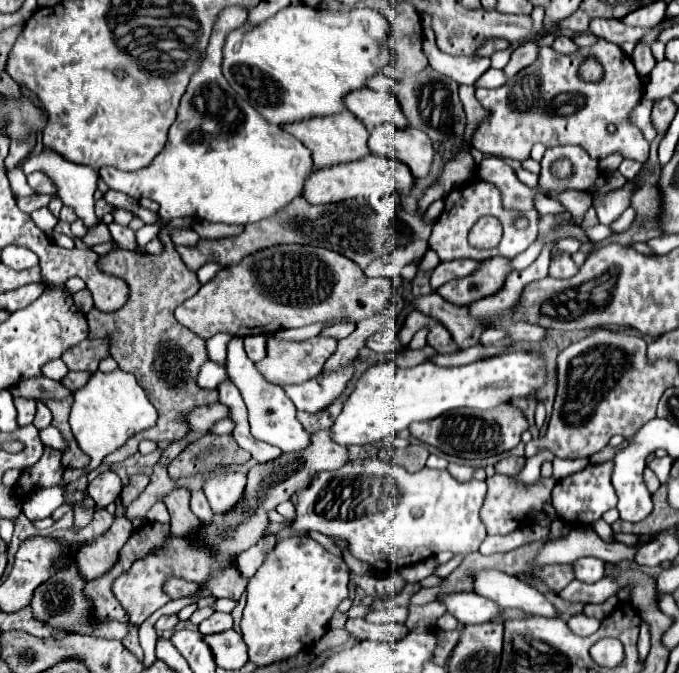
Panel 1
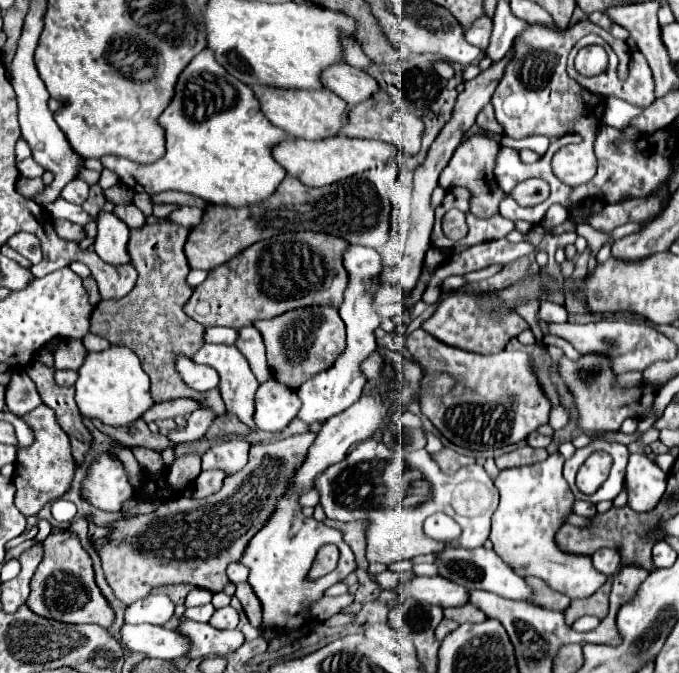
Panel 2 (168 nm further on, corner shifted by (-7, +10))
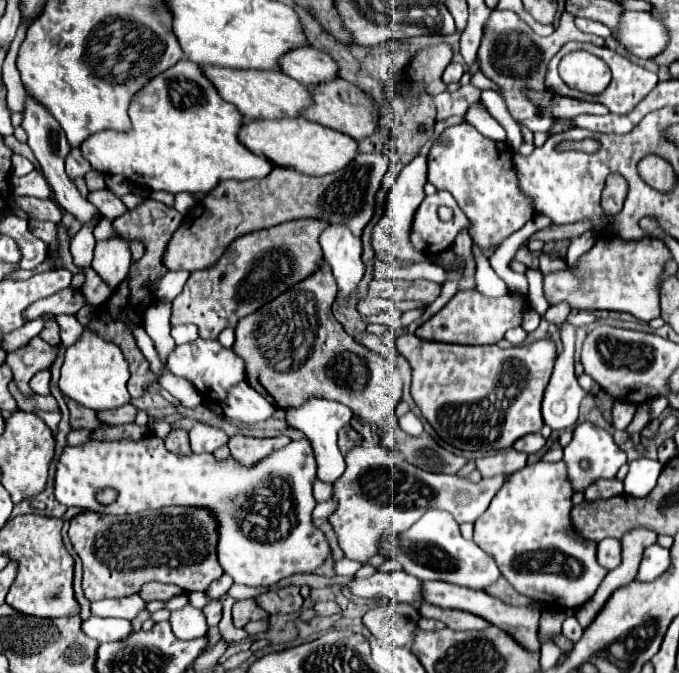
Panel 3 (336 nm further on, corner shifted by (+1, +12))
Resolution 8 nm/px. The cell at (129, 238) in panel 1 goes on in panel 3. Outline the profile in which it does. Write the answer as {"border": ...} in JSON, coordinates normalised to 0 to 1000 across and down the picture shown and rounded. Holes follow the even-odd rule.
{"border":[[[138,282],[130,288],[130,297],[147,309],[147,318],[159,327],[168,327],[171,321],[180,321],[186,315],[186,306],[174,291],[168,291],[162,282]]]}

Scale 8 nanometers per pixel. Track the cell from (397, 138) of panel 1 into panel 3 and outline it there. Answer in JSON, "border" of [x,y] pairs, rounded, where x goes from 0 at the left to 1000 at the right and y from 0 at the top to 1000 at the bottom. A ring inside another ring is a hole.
{"border":[[[492,116],[492,119],[459,128],[457,143],[459,143],[459,155],[445,163],[448,175],[468,181],[474,187],[483,187],[489,193],[498,193],[498,196],[504,196],[521,208],[539,205],[554,193],[551,152],[536,137],[530,137],[521,125],[513,125],[510,119]]]}

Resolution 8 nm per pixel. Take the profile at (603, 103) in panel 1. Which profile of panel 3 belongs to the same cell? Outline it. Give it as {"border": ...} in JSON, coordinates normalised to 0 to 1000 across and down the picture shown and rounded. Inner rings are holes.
{"border":[[[725,15],[716,39],[713,39],[713,51],[710,51],[710,62],[704,71],[704,98],[707,107],[728,119],[736,131],[739,131],[739,146],[745,149],[745,158],[754,169],[757,178],[769,178],[769,175],[784,175],[792,172],[789,160],[784,158],[784,152],[769,140],[772,131],[786,131],[786,134],[801,134],[801,101],[807,98],[807,89],[822,77],[822,71],[828,71],[834,62],[848,59],[848,62],[872,62],[878,68],[890,68],[890,59],[875,53],[875,51],[860,51],[845,39],[845,27],[831,18],[825,24],[825,39],[813,48],[813,53],[792,53],[784,48],[784,42],[769,33],[757,18],[751,15]]]}

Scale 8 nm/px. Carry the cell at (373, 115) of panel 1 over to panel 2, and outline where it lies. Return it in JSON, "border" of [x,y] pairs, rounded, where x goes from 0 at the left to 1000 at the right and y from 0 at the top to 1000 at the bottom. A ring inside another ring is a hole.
{"border":[[[510,92],[477,104],[477,128],[498,140],[504,149],[510,149],[515,158],[548,146],[554,134],[560,137],[560,125],[551,116],[542,116],[536,104],[513,98]]]}

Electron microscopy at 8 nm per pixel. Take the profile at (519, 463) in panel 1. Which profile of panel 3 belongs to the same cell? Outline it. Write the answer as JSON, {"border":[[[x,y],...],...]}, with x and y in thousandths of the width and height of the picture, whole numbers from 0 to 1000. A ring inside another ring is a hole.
{"border":[[[748,666],[742,672],[730,672],[725,678],[704,681],[701,695],[707,698],[710,710],[725,710],[730,704],[757,704],[775,692],[775,681],[778,681],[778,675]]]}

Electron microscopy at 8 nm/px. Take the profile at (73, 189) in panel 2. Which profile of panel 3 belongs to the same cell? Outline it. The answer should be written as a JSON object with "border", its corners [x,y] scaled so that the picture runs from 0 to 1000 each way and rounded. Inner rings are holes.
{"border":[[[106,220],[103,229],[97,232],[97,259],[100,259],[100,264],[109,267],[115,262],[124,262],[130,253],[133,253],[133,244],[121,235],[118,220]]]}

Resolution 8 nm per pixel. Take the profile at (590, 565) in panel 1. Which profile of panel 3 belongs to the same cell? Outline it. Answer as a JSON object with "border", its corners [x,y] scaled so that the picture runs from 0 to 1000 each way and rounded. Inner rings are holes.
{"border":[[[892,799],[881,805],[881,835],[895,847],[904,847],[913,841],[916,835],[913,820],[916,820],[916,808],[907,799]]]}

